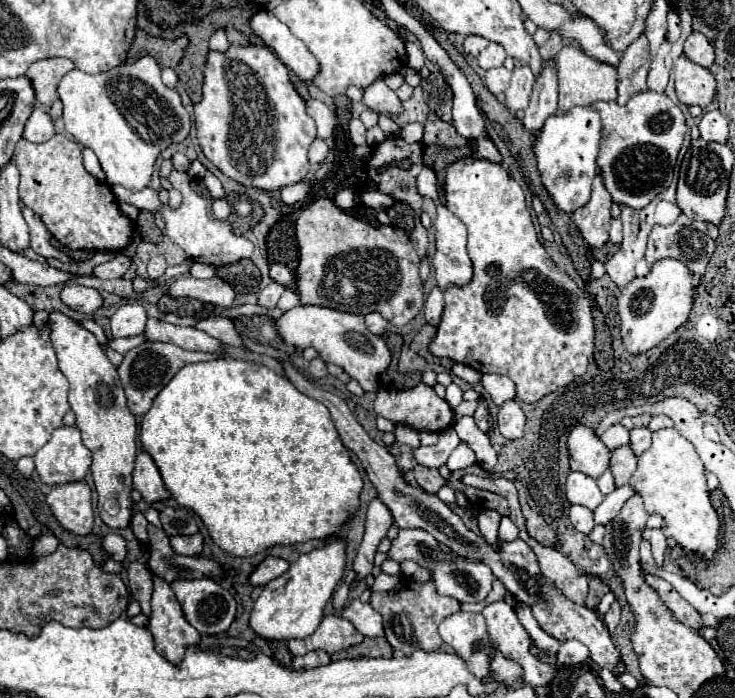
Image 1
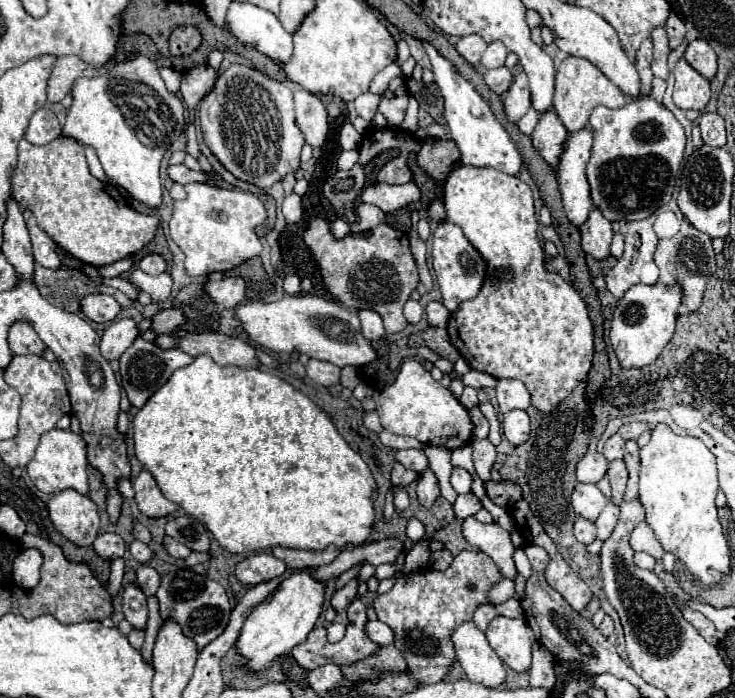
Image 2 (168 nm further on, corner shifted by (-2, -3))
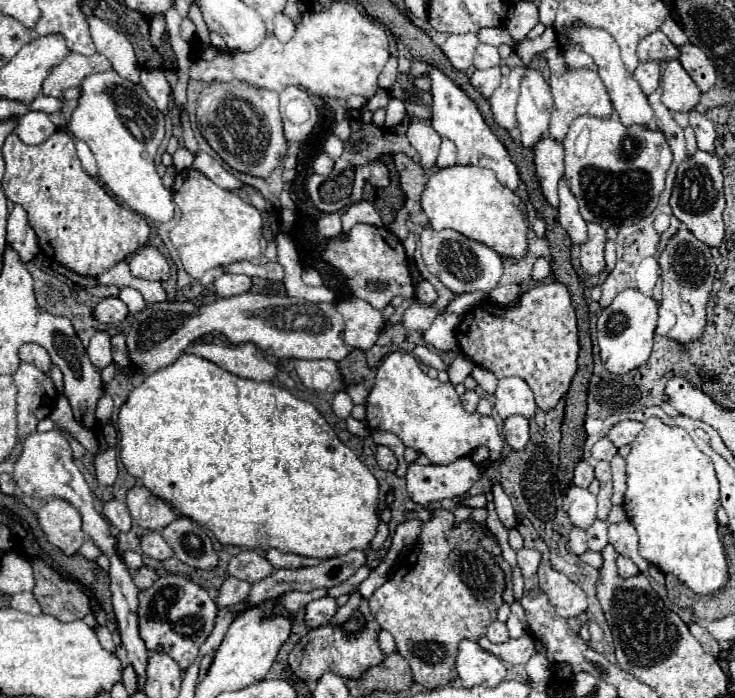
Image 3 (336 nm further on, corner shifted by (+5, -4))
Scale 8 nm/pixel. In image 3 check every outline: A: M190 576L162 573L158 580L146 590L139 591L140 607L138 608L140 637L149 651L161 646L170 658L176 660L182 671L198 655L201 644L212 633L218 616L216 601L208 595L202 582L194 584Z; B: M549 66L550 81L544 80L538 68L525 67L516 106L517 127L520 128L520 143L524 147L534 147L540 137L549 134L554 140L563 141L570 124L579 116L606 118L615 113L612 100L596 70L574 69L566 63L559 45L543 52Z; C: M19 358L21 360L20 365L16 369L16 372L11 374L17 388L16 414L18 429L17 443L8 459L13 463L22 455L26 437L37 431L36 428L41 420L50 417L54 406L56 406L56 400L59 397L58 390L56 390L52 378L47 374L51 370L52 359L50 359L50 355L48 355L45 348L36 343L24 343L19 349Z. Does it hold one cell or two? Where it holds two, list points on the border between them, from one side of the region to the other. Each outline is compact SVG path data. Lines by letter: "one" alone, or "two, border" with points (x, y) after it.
A: one
B: two, border (549, 82), (548, 85), (553, 103), (549, 115), (548, 133)
C: two, border (20, 361), (33, 363), (46, 373)

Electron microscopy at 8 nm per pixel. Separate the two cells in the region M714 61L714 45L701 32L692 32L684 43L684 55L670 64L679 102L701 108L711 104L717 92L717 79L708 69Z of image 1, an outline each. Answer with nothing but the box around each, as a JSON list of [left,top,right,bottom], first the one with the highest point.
[[684,31,715,69],[670,55,717,108]]

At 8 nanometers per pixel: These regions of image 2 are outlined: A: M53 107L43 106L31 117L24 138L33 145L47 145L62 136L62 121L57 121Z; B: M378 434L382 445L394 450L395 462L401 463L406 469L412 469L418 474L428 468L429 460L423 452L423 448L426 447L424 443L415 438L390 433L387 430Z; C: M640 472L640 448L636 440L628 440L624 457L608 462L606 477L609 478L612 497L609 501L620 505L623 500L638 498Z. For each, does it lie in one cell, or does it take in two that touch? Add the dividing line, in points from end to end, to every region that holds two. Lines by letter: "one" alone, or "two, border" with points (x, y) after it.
A: one
B: two, border (422, 449), (410, 447), (394, 451)
C: two, border (622, 458), (627, 472), (623, 493), (624, 499)

